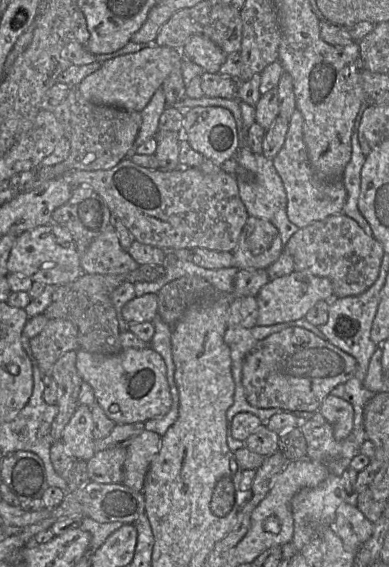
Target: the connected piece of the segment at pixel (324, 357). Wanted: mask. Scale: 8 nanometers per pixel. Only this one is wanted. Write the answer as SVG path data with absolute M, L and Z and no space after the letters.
M288 327L258 341L247 353L242 367L246 400L254 407L284 411L316 412L333 388L356 373L357 361L311 331Z

